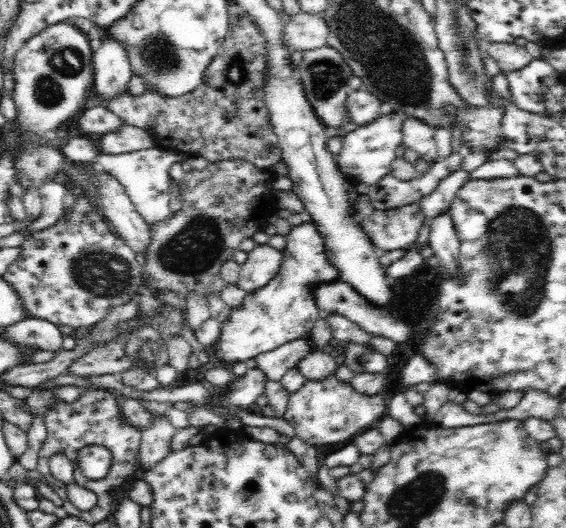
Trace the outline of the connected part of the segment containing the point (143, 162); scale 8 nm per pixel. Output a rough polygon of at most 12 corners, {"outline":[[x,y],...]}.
{"outline":[[70,134],[62,153],[118,179],[149,227],[173,213],[169,171],[189,157],[161,147],[102,154]]}

